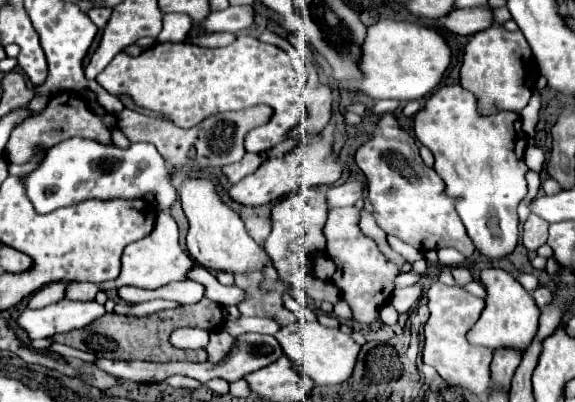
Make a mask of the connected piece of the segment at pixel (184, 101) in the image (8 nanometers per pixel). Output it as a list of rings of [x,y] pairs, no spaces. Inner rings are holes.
[[[238,36],[236,42],[226,48],[202,48],[190,42],[158,42],[136,58],[116,54],[96,80],[108,92],[124,92],[132,102],[148,102],[148,110],[170,116],[180,128],[192,128],[218,112],[266,104],[274,110],[272,118],[252,128],[244,140],[246,152],[258,154],[282,142],[288,128],[300,124],[304,110],[302,100],[294,92],[298,80],[288,54],[252,36]]]

